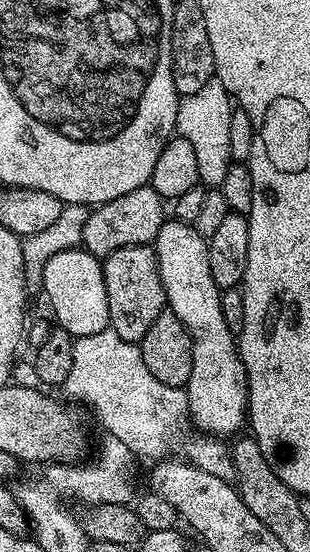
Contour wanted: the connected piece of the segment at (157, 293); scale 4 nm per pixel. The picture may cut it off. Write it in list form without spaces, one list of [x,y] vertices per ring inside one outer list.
[[[132,245],[119,247],[104,258],[101,266],[103,283],[107,283],[107,307],[109,308],[109,328],[127,339],[140,343],[143,335],[151,328],[151,323],[167,308],[163,281],[159,275],[159,263],[153,245]]]

